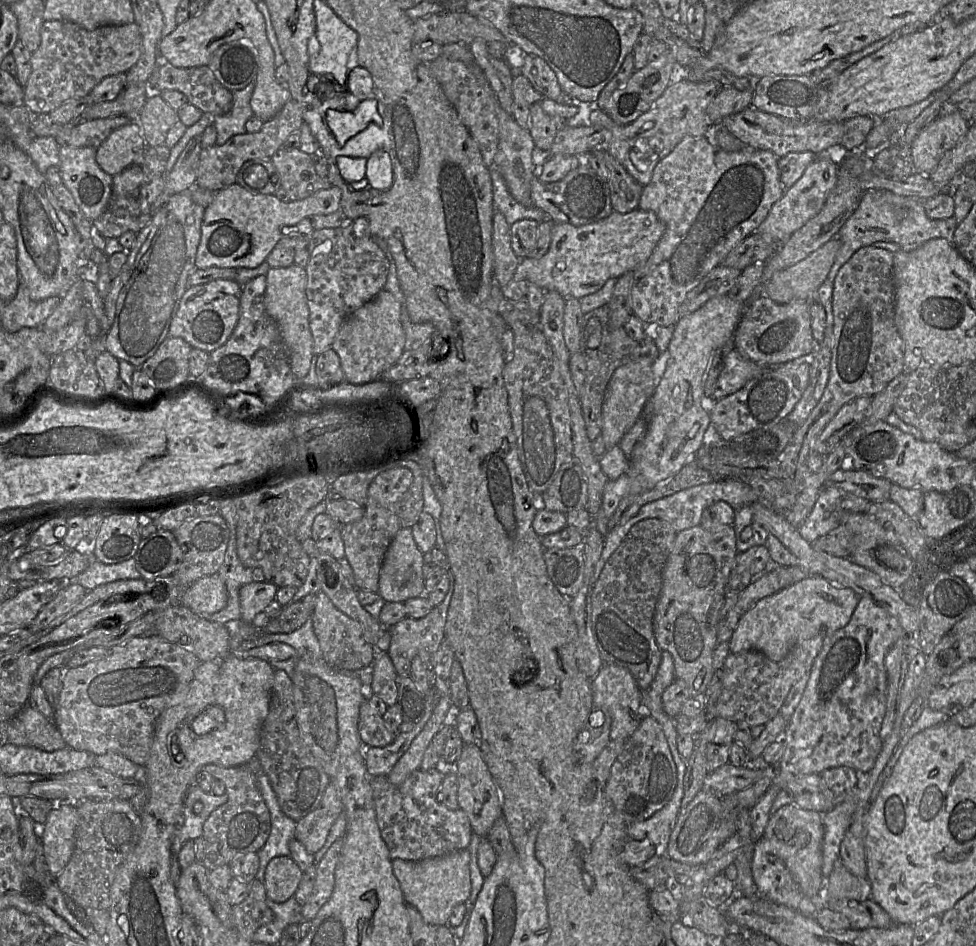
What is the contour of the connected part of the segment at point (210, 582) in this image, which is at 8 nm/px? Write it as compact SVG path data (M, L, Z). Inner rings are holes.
M218 573L196 580L181 598L181 605L202 617L222 610L227 602L228 591Z

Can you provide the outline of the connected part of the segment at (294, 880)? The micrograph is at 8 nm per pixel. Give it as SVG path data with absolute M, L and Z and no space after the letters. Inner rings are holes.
M277 856L266 867L263 884L269 899L283 903L293 897L302 879L303 871L289 856Z

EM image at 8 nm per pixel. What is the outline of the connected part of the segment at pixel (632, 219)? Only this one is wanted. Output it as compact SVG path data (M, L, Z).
M640 209L625 214L613 211L600 221L582 226L554 223L548 252L539 259L522 259L513 279L534 283L545 291L557 291L565 299L581 299L599 291L608 279L618 279L642 266L664 232L665 225L655 212Z

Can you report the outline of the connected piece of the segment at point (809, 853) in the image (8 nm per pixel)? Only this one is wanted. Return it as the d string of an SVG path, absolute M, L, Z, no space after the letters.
M794 803L782 806L772 814L764 837L770 843L770 852L784 861L802 892L808 897L817 896L829 878L824 877L822 872L824 839L822 814L802 809Z

